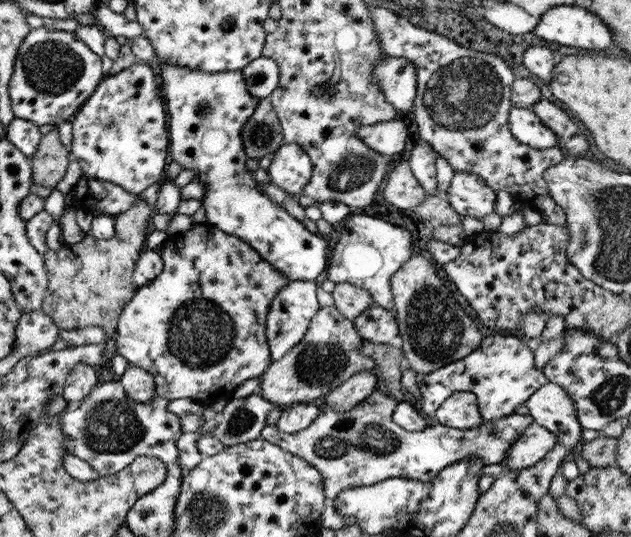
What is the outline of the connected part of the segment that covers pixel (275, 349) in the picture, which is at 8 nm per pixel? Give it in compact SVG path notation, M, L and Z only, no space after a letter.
M289 280L269 304L267 316L265 316L265 339L271 361L277 361L280 357L283 357L303 339L311 318L315 316L320 307L315 295L317 285L318 281Z

